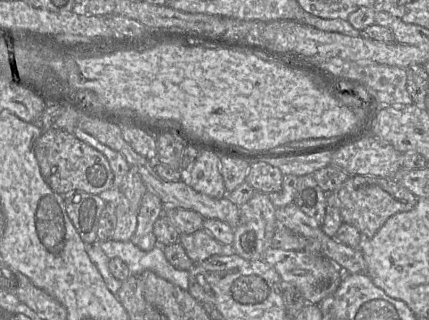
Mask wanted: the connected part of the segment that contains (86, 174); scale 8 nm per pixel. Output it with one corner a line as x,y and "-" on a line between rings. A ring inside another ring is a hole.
63,129
44,131
35,143
35,156
44,180
61,196
74,191
99,195
113,186
114,174
107,158

